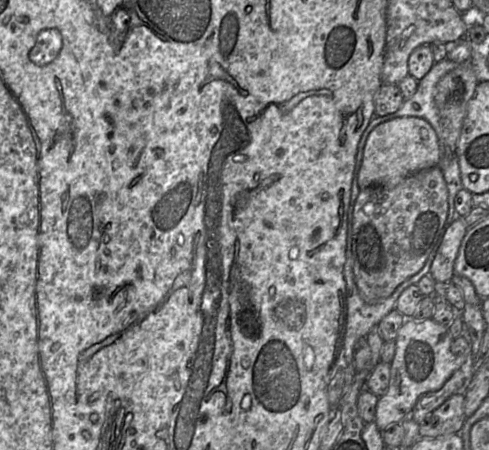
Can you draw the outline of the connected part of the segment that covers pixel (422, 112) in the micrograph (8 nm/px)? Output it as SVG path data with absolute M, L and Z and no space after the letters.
M443 59L441 61L435 62L429 72L418 81L417 90L414 95L404 100L402 106L396 112L384 116L374 116L363 132L358 143L357 149L360 149L361 152L361 164L364 146L370 132L379 124L398 117L415 116L421 117L429 122L437 134L441 150L445 139L440 123L439 111L434 100L434 90L439 79L443 75L453 70L463 62L465 61L457 62L449 59Z

